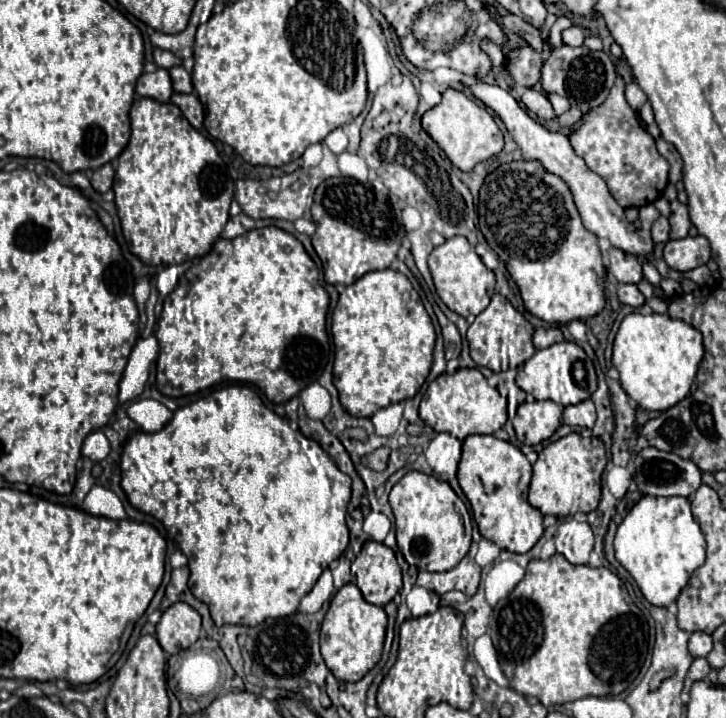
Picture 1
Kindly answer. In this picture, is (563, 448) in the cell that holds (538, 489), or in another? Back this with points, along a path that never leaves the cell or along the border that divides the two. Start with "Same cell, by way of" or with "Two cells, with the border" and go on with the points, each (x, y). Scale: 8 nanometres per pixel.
Same cell, by way of (546, 478)

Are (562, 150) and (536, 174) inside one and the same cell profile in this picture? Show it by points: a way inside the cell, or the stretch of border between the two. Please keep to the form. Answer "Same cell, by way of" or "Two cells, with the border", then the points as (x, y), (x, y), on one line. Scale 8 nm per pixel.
Two cells, with the border (522, 159), (540, 162), (547, 172), (556, 174), (567, 183), (585, 228), (592, 232)

